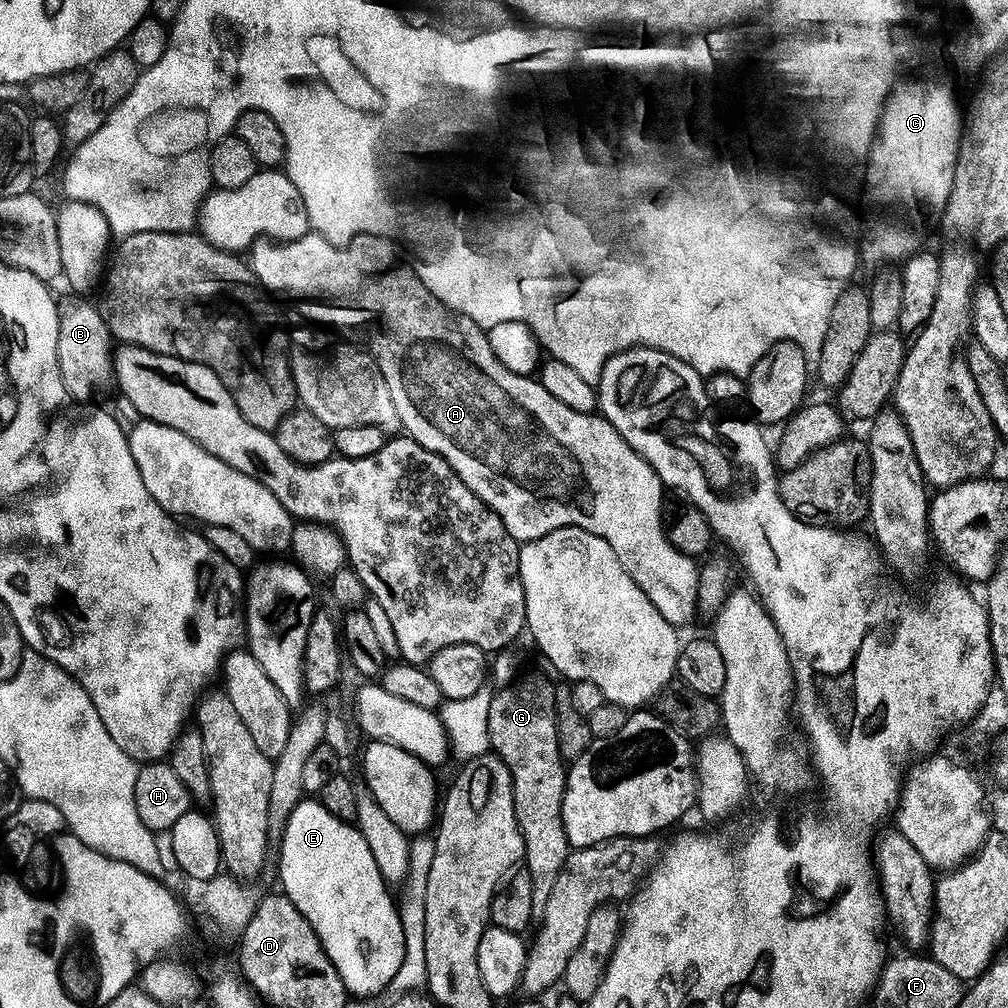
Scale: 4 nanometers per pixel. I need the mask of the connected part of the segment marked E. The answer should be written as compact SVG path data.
M304 798L288 818L288 825L278 841L280 847L280 884L283 895L289 896L298 910L310 922L314 934L322 942L322 950L334 962L346 990L356 994L360 988L360 964L364 964L363 995L372 998L375 992L389 987L404 957L404 931L400 921L397 901L390 893L384 892L386 885L366 838L355 823L339 820L322 806L319 799Z

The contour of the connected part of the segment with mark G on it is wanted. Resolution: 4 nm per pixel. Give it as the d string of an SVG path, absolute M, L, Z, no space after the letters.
M522 676L513 679L510 684L497 687L496 692L491 693L488 742L491 751L499 756L500 760L510 770L512 793L514 794L514 814L524 839L522 864L523 867L527 868L532 879L534 909L539 910L546 906L546 898L550 898L550 889L554 886L554 878L558 878L558 870L562 870L570 851L566 830L562 826L562 818L560 817L566 768L558 750L556 689L553 681L548 681L544 676Z

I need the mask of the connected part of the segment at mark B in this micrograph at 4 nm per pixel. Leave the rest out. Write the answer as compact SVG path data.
M67 294L59 297L56 309L58 310L58 370L62 374L62 386L66 386L69 396L76 402L92 402L95 396L100 396L114 384L112 375L112 354L114 341L108 333L106 322L102 322L102 314L95 303L92 304L80 294Z

